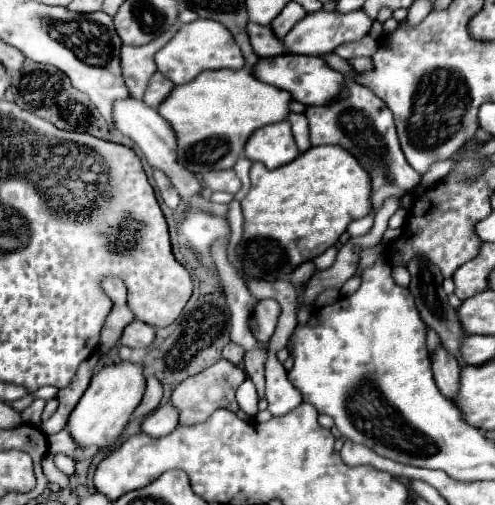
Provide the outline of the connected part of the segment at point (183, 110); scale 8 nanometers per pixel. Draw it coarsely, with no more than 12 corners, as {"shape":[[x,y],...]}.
{"shape":[[202,71],[158,113],[190,173],[232,169],[290,93]]}

